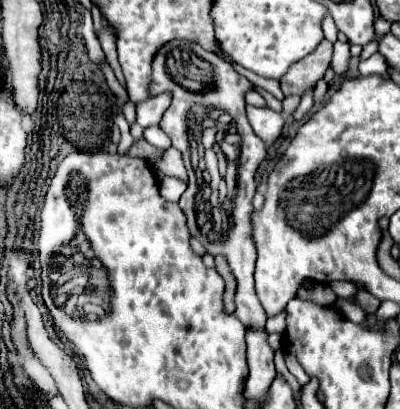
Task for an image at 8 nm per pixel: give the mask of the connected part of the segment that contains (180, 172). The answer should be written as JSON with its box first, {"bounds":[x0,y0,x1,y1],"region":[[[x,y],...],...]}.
{"bounds":[155,148,187,182],"region":[[[175,148],[165,150],[163,158],[159,160],[159,164],[155,168],[161,170],[165,176],[173,176],[173,178],[179,178],[179,180],[187,182],[187,172],[185,172],[185,166],[183,166],[181,152],[175,150]]]}

